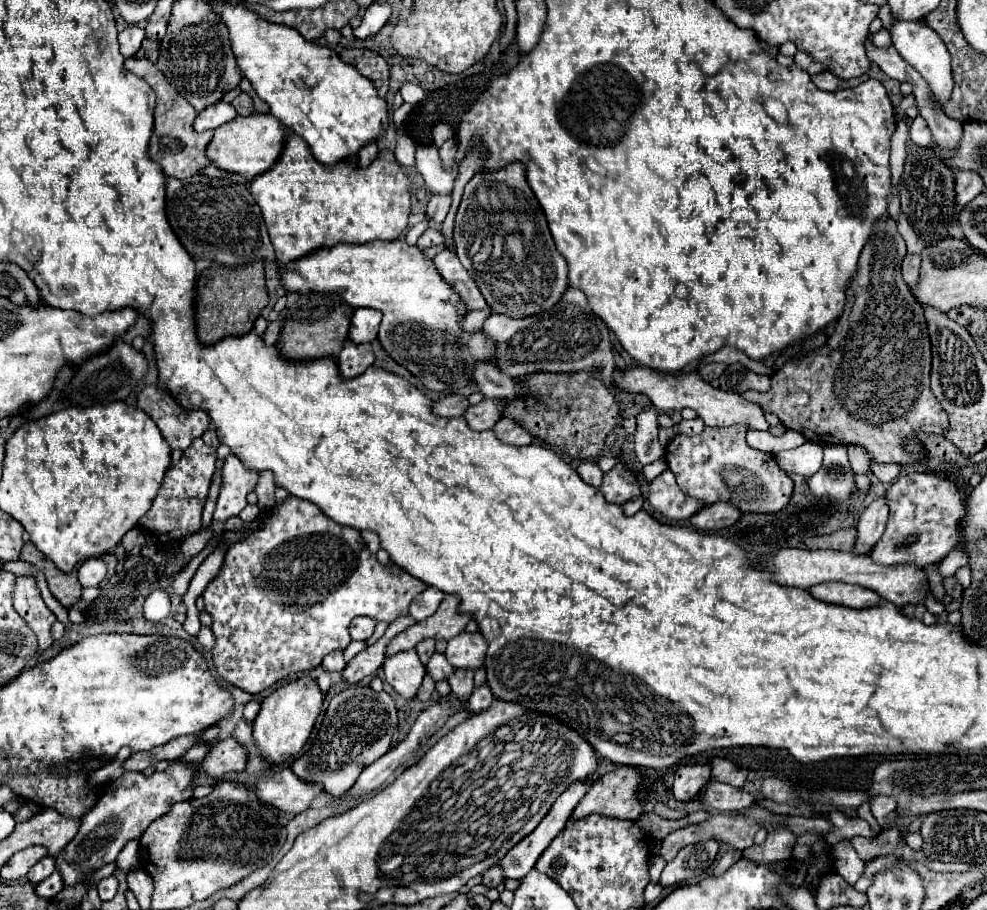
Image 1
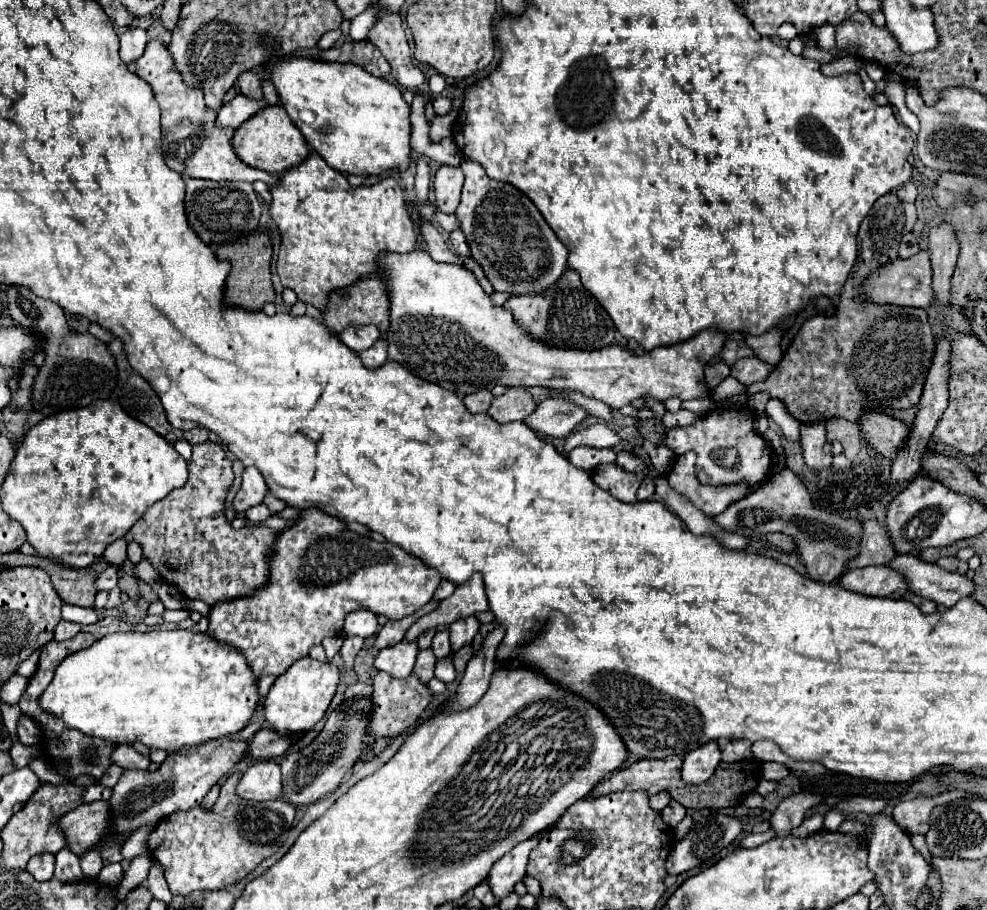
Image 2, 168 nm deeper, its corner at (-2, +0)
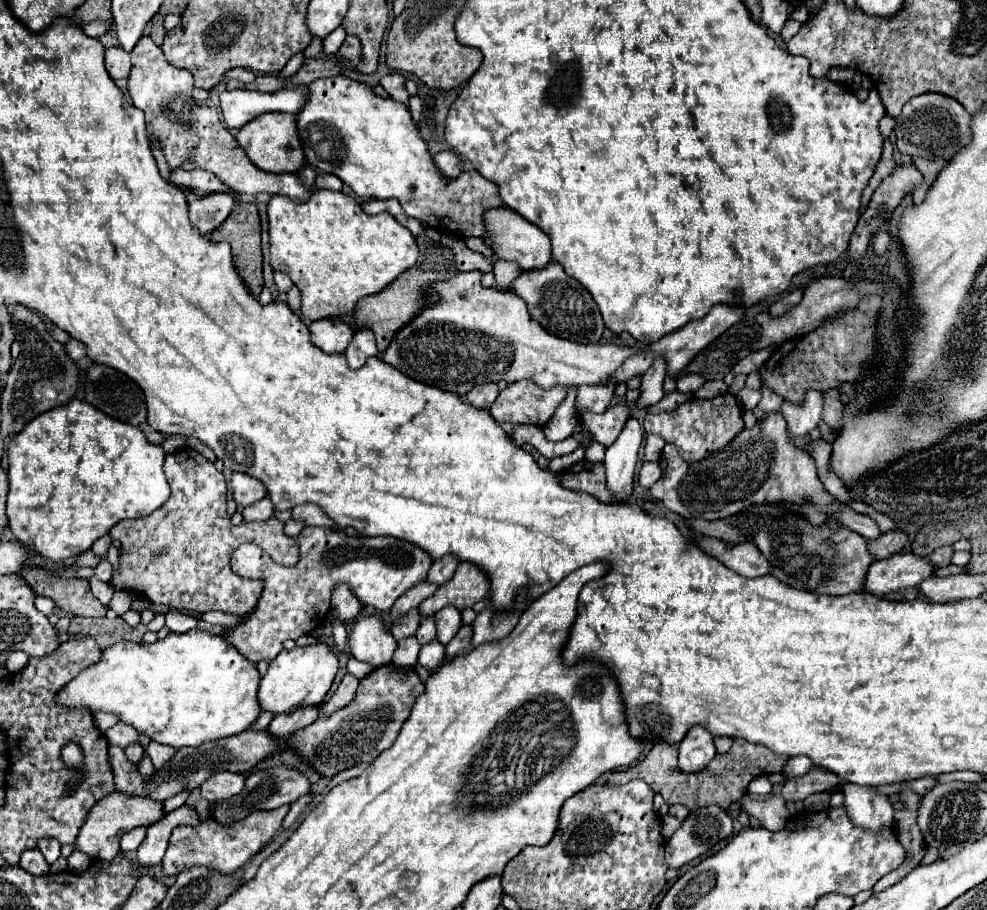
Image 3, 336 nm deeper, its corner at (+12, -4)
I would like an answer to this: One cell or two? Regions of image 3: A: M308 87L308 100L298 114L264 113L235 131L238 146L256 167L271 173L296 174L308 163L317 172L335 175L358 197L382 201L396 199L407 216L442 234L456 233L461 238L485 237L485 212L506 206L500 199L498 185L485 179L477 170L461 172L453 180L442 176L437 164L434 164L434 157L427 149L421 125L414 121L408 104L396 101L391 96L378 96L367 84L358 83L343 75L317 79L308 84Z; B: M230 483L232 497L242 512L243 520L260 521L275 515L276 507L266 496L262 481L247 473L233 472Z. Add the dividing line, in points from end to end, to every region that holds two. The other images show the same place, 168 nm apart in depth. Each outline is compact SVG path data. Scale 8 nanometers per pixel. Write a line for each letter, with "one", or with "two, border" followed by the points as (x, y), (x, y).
A: two, border (296, 114), (298, 136), (307, 162)
B: two, border (266, 496), (252, 502), (239, 509)

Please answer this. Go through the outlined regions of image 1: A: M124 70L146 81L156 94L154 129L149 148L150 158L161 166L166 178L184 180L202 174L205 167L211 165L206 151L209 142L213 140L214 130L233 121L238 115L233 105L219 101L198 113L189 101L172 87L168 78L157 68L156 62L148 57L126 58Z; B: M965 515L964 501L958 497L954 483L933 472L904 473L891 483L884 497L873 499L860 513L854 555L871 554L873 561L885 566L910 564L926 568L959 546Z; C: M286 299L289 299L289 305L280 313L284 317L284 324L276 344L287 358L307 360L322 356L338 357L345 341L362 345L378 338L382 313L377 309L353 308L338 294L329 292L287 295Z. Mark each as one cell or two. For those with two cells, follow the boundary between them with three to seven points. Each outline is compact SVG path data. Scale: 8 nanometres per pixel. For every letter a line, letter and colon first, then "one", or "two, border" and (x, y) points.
A: two, border (198, 113), (193, 126), (198, 131), (213, 130)
B: two, border (885, 495), (888, 505), (888, 517), (884, 530), (872, 547), (871, 553)
C: two, border (356, 308), (351, 314), (347, 332), (348, 339)

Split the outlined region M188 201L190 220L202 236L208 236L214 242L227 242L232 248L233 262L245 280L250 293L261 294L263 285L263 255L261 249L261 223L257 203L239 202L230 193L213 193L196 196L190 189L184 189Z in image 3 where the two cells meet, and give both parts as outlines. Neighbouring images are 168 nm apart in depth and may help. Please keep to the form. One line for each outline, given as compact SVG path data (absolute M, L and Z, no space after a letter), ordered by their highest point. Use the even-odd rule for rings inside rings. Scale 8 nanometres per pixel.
M184 189L184 193L192 225L202 236L209 237L229 217L237 202L230 193L196 196L190 189Z
M236 202L235 208L232 209L229 217L211 232L209 236L214 242L227 242L232 248L233 262L236 269L245 280L250 293L256 296L261 294L264 289L263 285L263 255L261 249L261 223L259 212L257 211L257 203Z

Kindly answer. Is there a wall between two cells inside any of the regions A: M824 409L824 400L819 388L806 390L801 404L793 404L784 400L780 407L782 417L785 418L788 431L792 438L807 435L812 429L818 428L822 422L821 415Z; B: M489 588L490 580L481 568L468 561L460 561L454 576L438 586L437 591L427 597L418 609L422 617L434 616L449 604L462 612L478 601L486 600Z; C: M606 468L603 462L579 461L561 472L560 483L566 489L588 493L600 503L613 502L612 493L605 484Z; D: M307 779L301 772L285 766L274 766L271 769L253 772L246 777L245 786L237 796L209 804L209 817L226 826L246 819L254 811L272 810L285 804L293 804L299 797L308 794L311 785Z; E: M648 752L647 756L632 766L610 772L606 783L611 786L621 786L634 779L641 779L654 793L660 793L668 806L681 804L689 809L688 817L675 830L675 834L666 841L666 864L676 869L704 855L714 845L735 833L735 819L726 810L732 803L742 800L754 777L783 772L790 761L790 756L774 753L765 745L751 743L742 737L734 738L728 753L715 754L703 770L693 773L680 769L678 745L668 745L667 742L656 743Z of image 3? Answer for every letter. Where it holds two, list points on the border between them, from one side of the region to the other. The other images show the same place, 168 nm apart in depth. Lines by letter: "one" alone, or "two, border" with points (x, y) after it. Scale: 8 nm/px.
A: one
B: one
C: one
D: one
E: two, border (725, 810), (717, 804), (709, 804), (707, 806), (700, 806), (690, 812)

